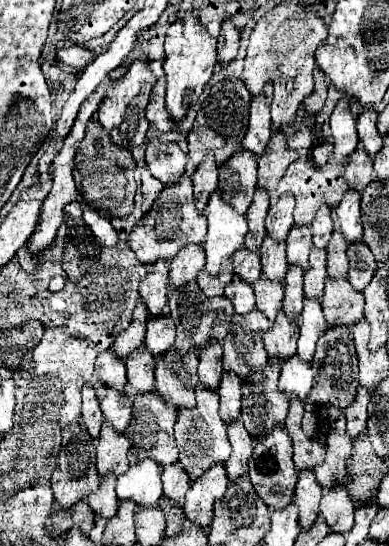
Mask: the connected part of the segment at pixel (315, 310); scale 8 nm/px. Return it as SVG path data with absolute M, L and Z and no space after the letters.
M305 299L303 311L299 317L299 327L301 327L301 337L299 337L297 355L303 361L311 361L313 353L315 353L315 343L317 343L319 335L327 329L319 299Z

